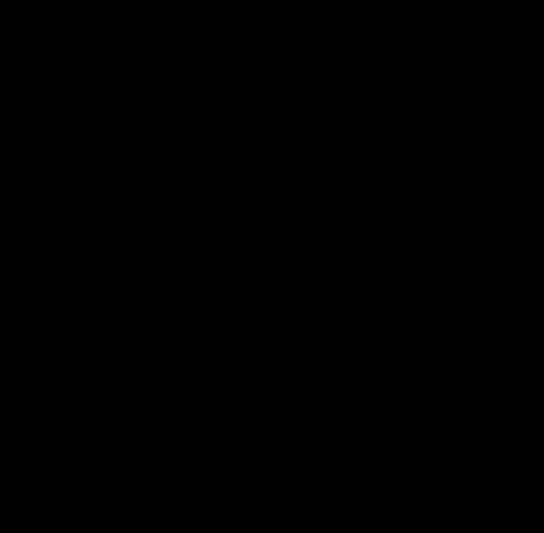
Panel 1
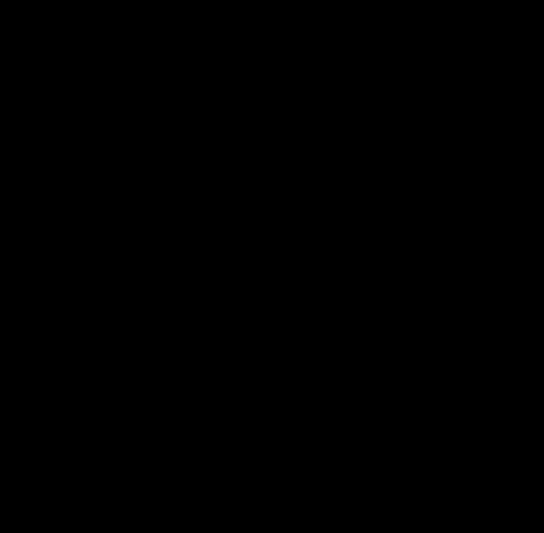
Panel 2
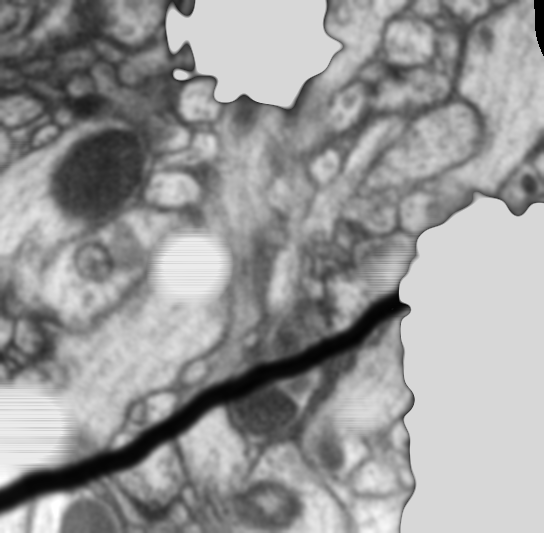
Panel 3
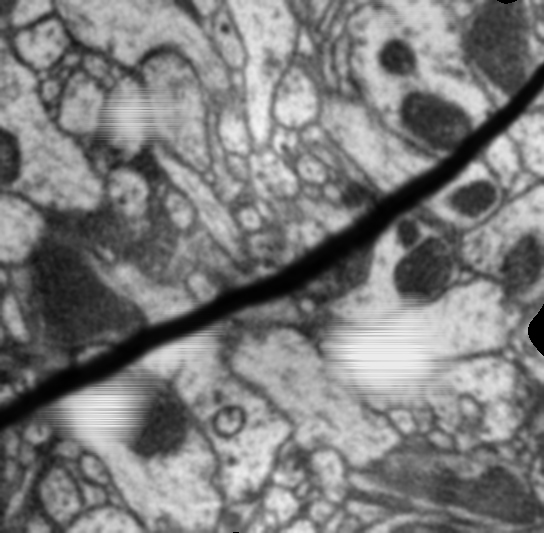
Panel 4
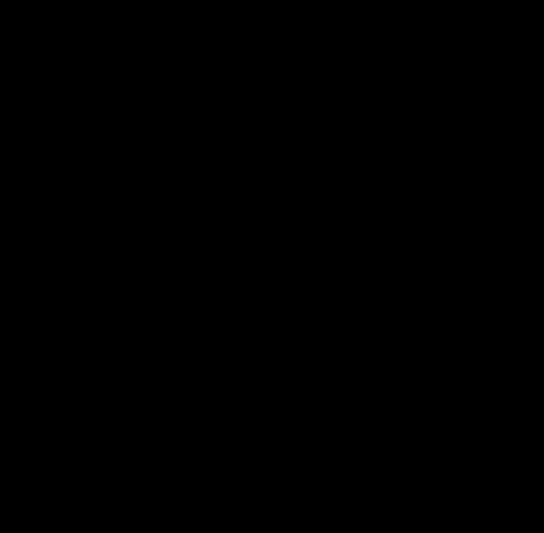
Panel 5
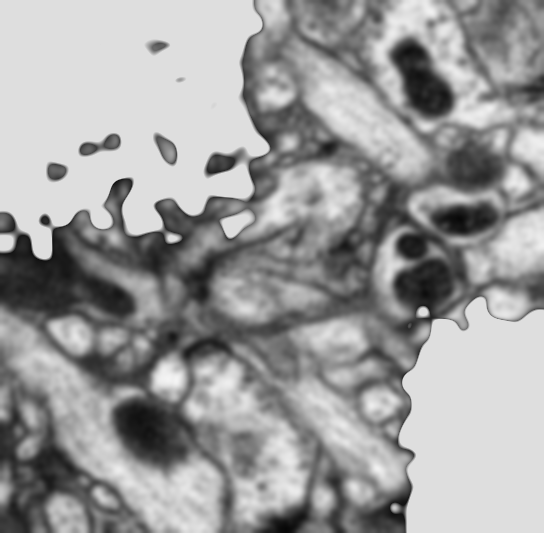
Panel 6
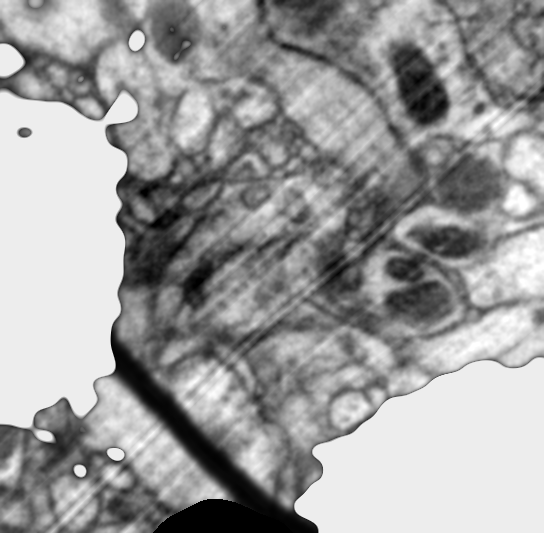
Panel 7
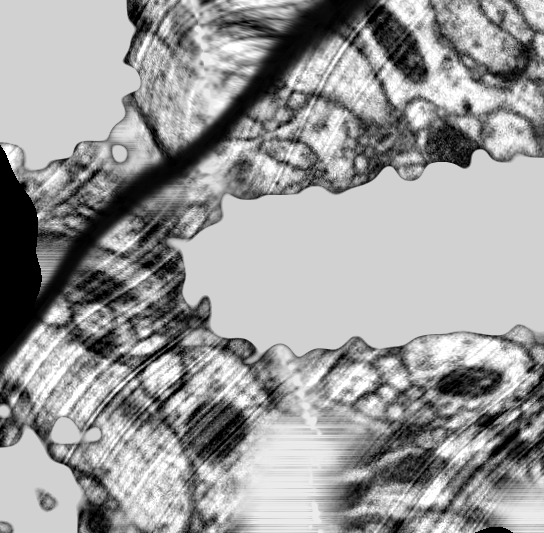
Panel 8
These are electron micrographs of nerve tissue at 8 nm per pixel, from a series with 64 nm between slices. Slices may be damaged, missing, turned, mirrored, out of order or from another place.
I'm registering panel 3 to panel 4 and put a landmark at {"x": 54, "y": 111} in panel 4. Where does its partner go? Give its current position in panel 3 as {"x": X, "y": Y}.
{"x": 401, "y": 15}

